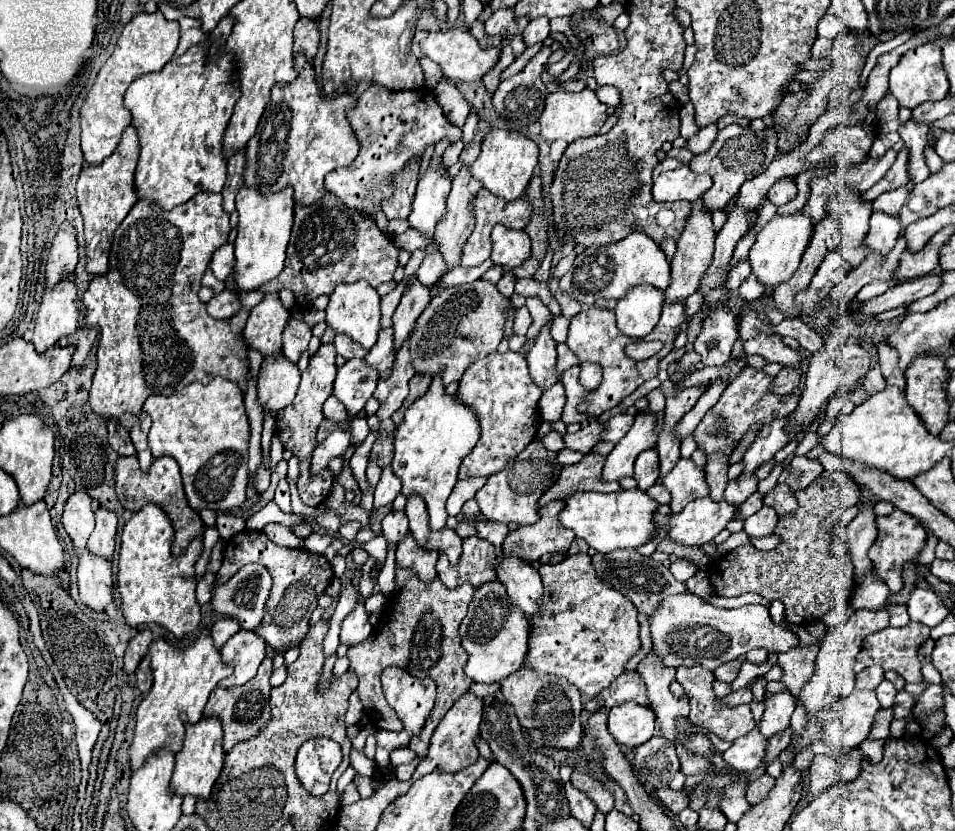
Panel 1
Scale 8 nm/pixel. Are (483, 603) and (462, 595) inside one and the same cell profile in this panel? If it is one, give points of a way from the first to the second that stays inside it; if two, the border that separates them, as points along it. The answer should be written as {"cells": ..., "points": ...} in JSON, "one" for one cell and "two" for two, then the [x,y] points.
{"cells":"two","points":[[473,682],[465,672],[467,651],[463,648],[459,628],[464,617],[467,615],[470,603],[473,601],[475,588]]}

